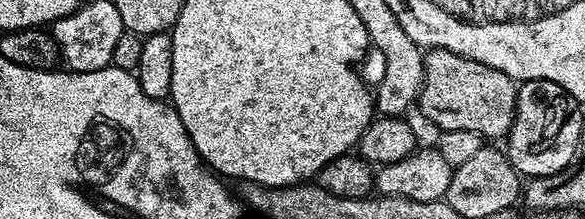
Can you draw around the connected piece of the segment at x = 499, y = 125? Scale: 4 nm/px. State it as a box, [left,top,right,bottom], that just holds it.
[417,47,519,141]

